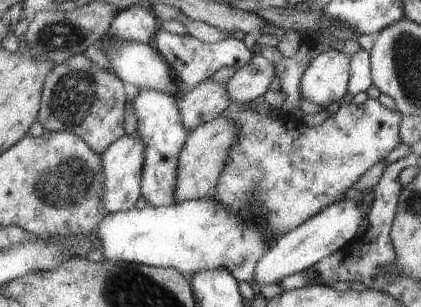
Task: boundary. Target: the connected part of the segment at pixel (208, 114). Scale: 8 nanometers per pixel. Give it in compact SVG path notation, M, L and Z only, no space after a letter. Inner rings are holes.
M211 79L182 90L177 96L178 113L186 130L193 130L194 127L217 118L229 103L226 83L217 83Z

